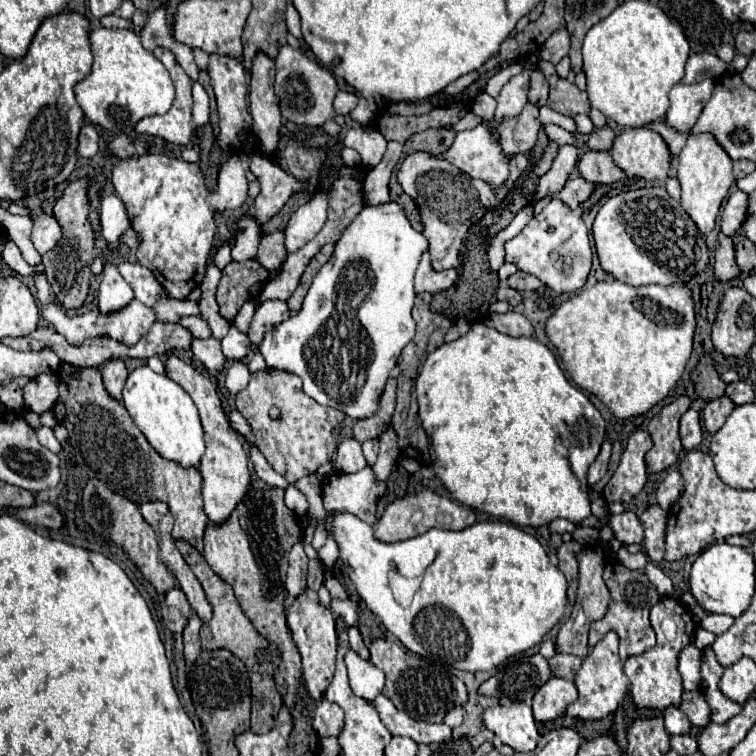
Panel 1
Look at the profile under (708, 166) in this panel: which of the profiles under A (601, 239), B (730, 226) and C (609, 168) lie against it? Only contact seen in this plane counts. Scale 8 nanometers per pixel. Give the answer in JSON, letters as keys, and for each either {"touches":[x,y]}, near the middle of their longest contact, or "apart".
{"A":{"touches":[691,218]},"B":{"touches":[724,203]},"C":"apart"}

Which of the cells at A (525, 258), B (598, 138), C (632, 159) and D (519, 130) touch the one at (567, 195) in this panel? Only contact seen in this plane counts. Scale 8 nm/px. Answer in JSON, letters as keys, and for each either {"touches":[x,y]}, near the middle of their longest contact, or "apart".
{"A":{"touches":[564,203]},"B":"apart","C":"apart","D":"apart"}

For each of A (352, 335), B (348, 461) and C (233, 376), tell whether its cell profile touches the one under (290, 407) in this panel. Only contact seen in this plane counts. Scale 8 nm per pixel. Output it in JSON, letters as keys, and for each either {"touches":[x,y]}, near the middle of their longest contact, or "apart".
{"A":{"touches":[306,392]},"B":{"touches":[336,452]},"C":{"touches":[245,387]}}

